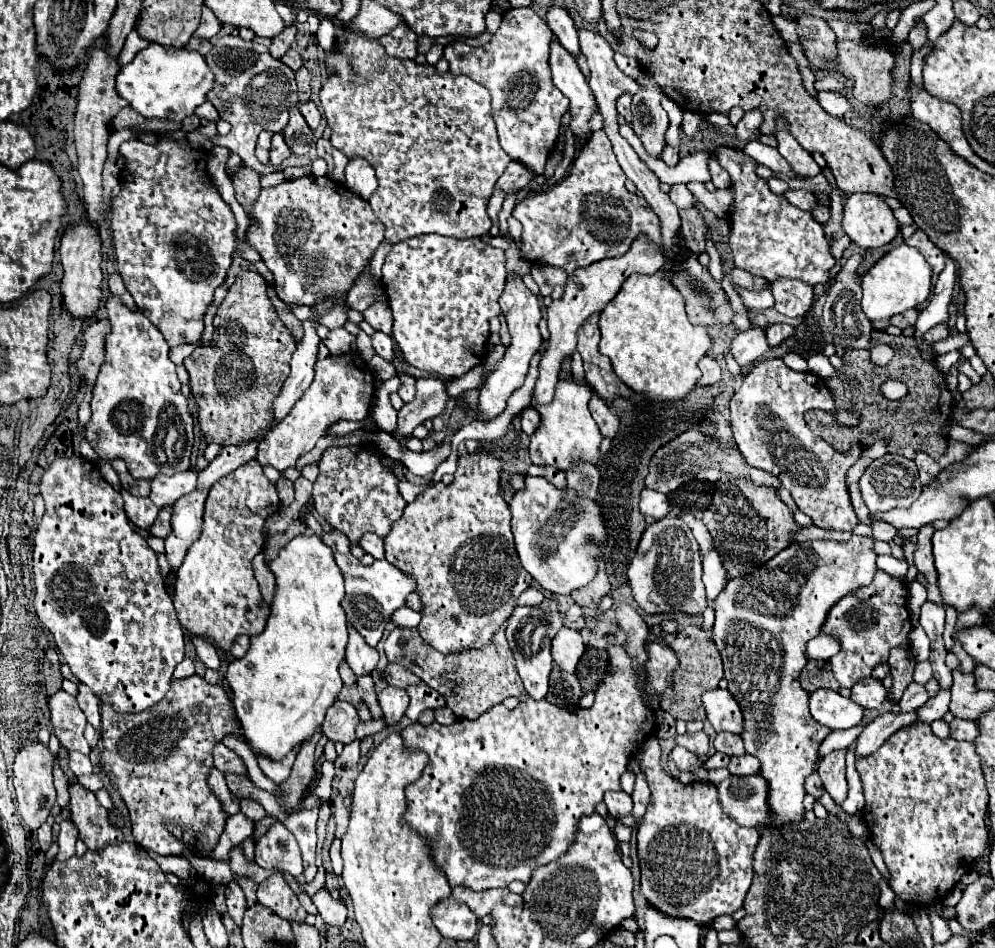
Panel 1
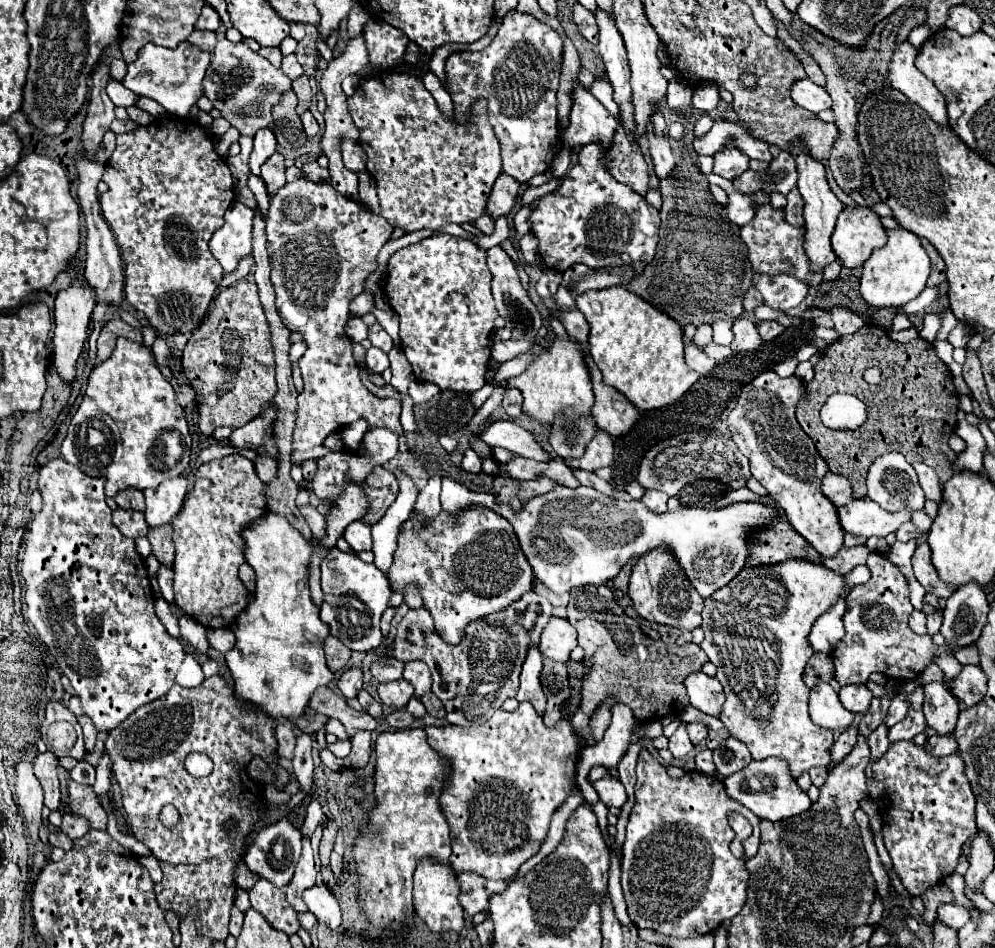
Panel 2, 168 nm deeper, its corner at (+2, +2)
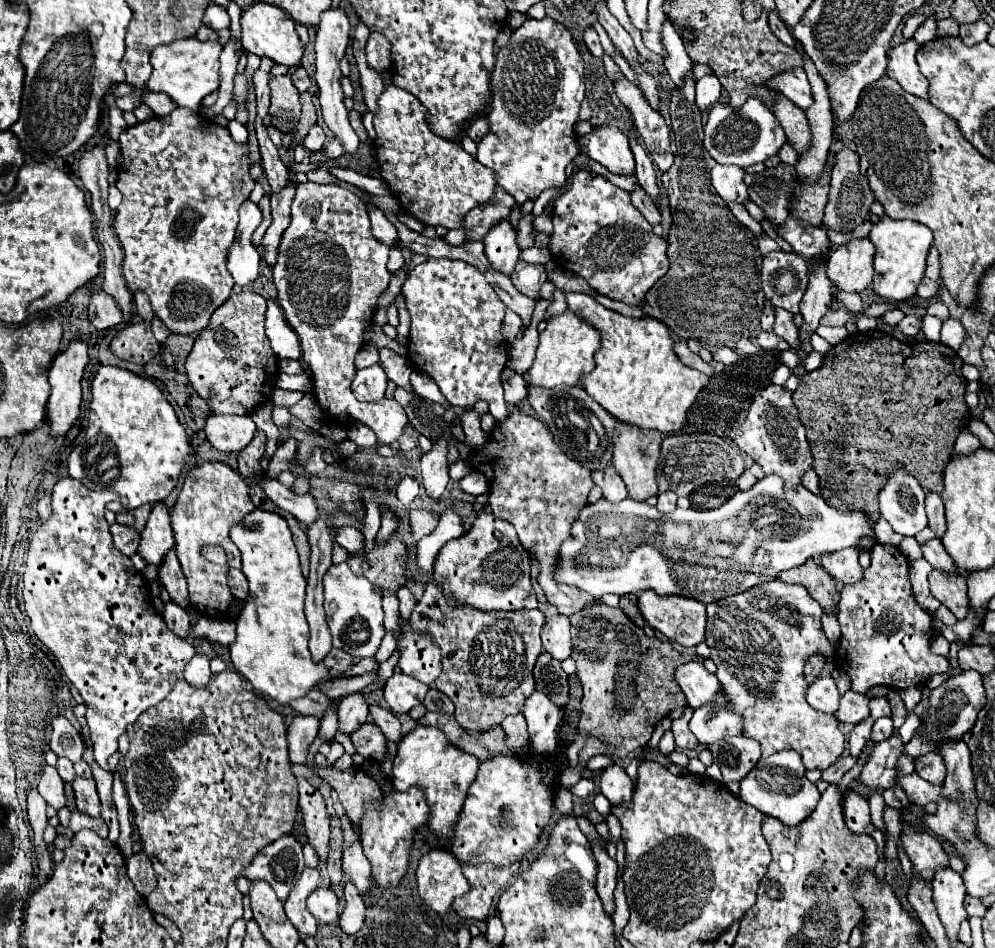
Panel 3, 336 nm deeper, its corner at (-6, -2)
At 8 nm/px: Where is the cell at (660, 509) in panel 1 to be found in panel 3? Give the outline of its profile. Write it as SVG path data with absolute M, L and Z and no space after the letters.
M661 492L657 496L657 510L659 512L673 512L677 508L677 496L673 492Z

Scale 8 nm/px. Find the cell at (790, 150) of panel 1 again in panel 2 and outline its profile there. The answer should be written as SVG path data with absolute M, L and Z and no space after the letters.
M781 152L769 166L769 172L747 172L747 178L739 176L731 180L735 190L747 196L755 194L757 190L765 190L769 194L777 190L781 194L787 194L791 188L797 186L797 162L795 158L791 158L789 152Z

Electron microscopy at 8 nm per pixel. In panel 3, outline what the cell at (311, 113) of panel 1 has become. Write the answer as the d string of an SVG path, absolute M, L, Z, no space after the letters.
M317 124L311 126L309 134L303 140L303 148L311 150L311 152L319 152L323 148L323 144L325 144L325 132L323 132L323 128L317 126Z

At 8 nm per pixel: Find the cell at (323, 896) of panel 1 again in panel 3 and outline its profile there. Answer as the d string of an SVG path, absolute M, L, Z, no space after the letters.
M315 888L307 898L307 908L319 924L331 924L339 920L339 900L327 888Z

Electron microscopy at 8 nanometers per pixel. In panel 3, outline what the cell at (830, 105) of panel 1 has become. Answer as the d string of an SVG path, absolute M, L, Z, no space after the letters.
M791 68L791 70L785 70L773 78L769 78L765 82L767 88L771 90L779 90L785 98L789 98L791 102L795 102L799 108L809 108L811 106L811 88L809 88L809 82L807 82L807 76L805 76L805 70L803 68Z

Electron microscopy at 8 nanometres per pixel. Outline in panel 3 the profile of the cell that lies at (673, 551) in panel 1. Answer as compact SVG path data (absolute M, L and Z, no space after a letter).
M645 590L643 594L639 594L637 606L639 606L639 612L643 614L645 622L653 630L659 630L663 636L667 636L671 642L691 648L705 640L705 604L689 600L689 598L679 598L679 596L659 598L653 590Z

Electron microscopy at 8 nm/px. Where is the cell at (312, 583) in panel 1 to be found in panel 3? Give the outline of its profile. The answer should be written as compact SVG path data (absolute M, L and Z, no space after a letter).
M253 510L241 522L237 522L231 530L231 540L241 552L241 570L249 582L249 596L245 598L243 610L237 618L237 638L229 646L231 660L235 670L245 676L255 690L261 690L275 698L281 704L289 704L293 698L301 698L307 690L315 688L319 682L329 678L327 668L321 664L311 662L311 654L307 648L307 620L303 614L303 600L305 600L305 578L301 574L299 556L291 538L291 530L287 522L275 514L265 510Z

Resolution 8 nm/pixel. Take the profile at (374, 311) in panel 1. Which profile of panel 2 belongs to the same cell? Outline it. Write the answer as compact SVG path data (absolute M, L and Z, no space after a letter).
M375 322L373 326L369 326L369 340L371 340L373 346L379 346L379 348L385 350L385 352L389 352L391 346L393 346L391 336L383 330L383 326L381 326L379 322Z

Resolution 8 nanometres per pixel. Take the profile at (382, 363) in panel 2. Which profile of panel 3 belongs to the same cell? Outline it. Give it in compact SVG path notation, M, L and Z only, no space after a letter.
M379 364L363 368L355 374L351 390L359 402L377 402L385 396L387 374L383 374Z

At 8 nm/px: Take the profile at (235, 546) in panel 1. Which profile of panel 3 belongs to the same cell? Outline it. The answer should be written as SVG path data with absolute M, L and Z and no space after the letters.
M205 462L185 474L179 498L171 510L171 528L175 536L175 552L187 578L191 606L207 616L223 616L229 602L233 600L233 594L227 586L227 568L207 562L201 556L201 548L205 544L223 546L227 554L227 566L239 568L239 550L229 538L229 528L251 510L255 510L255 506L249 500L249 484L243 476L239 476L237 470L229 468L227 464Z

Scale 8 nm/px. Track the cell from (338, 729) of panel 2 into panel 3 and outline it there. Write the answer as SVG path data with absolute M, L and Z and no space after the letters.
M367 722L363 724L353 736L351 736L351 742L355 744L357 752L367 758L367 760L375 760L375 762L381 762L387 758L387 740L383 736L383 732L373 724L373 722Z

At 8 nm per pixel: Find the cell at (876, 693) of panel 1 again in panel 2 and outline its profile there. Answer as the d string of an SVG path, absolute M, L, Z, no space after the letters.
M847 684L839 692L841 704L851 712L867 712L873 700L871 690L865 684Z

